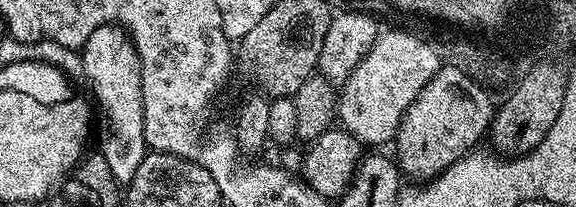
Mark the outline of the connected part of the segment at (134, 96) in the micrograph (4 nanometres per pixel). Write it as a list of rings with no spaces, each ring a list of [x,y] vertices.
[[[119,24],[98,26],[81,48],[83,75],[91,85],[97,111],[98,153],[109,164],[115,181],[126,184],[133,180],[141,160],[149,153],[143,131],[143,89],[141,88],[141,60],[137,56],[131,35]]]

